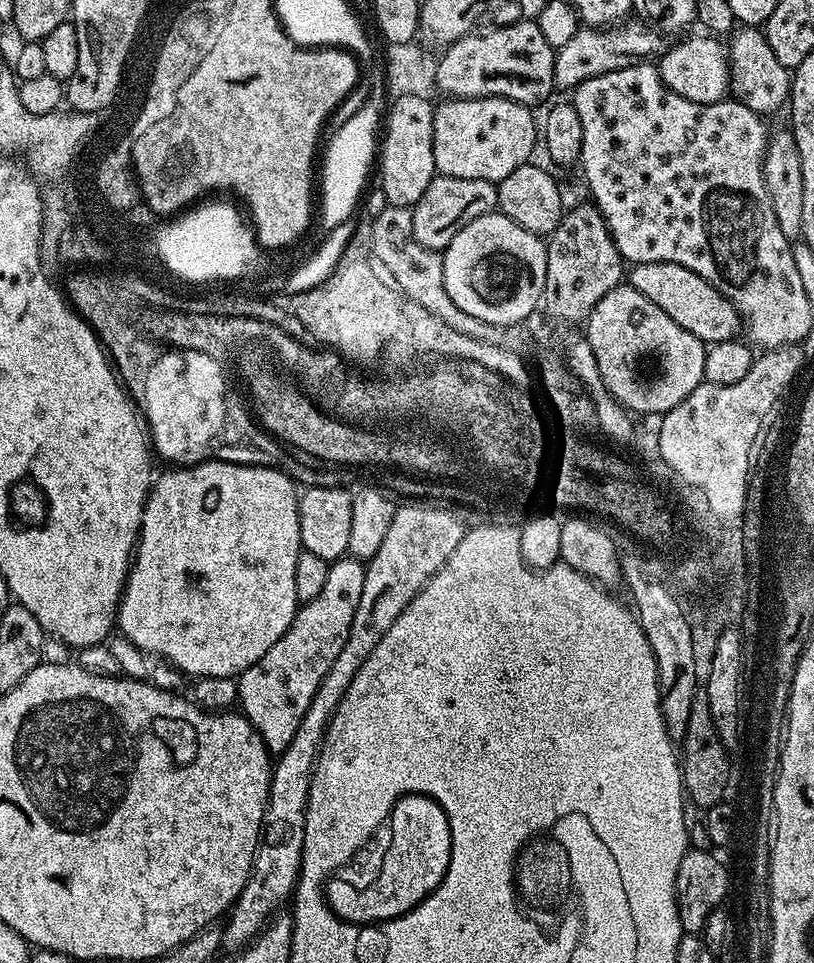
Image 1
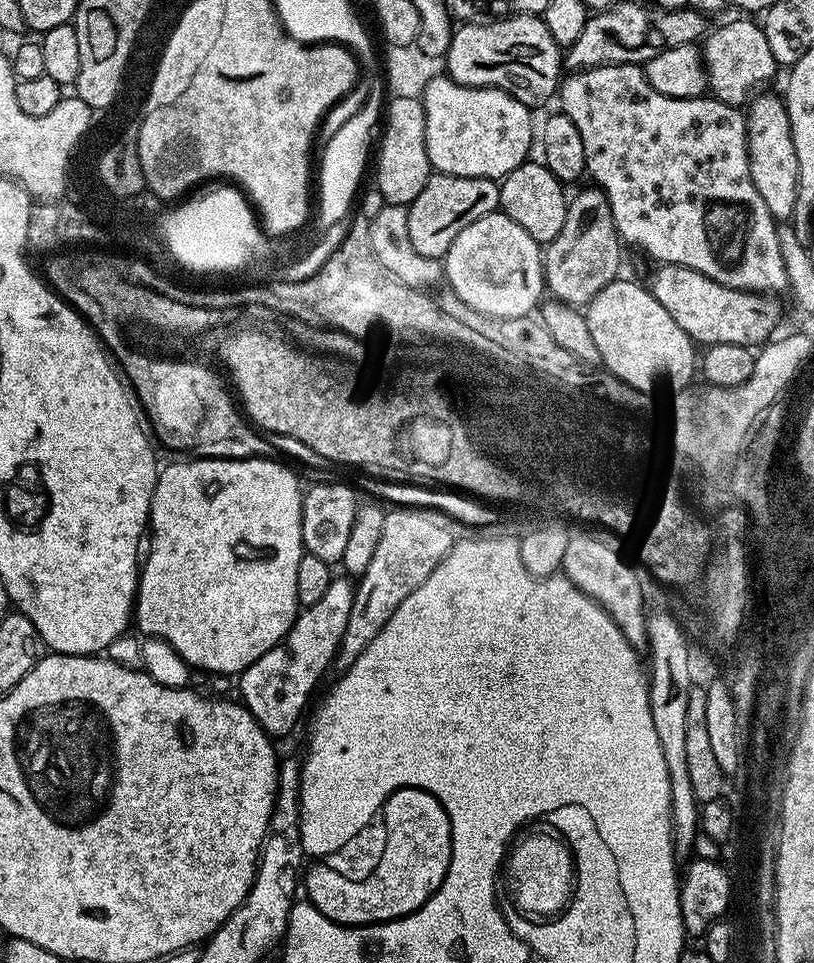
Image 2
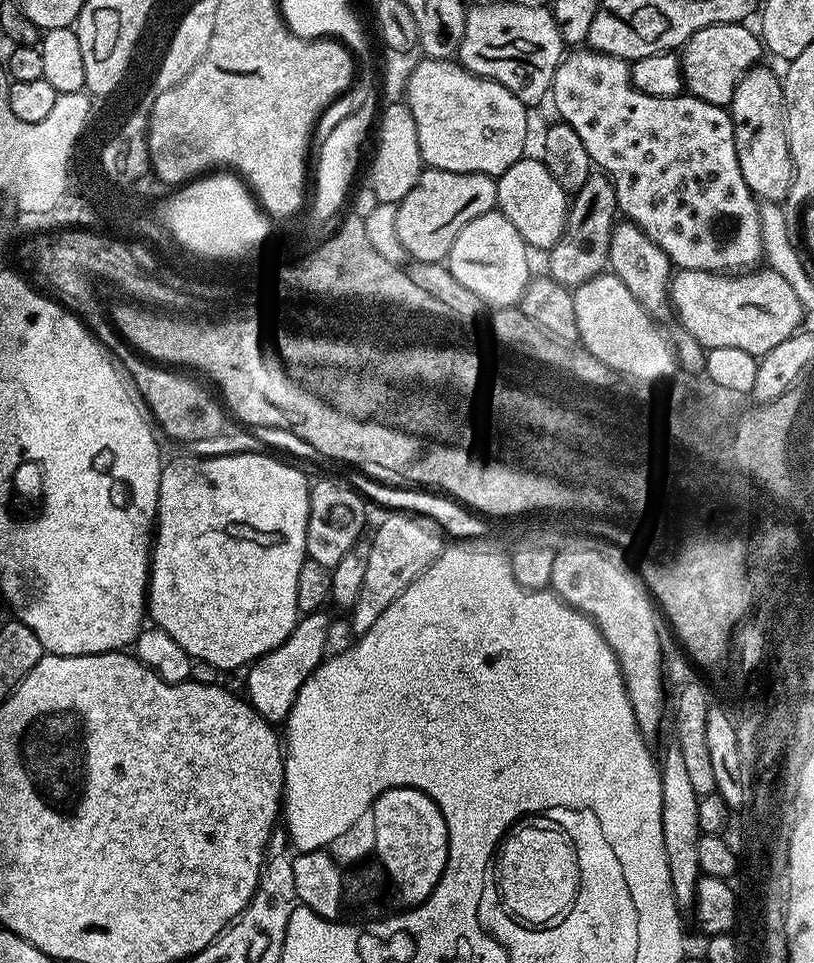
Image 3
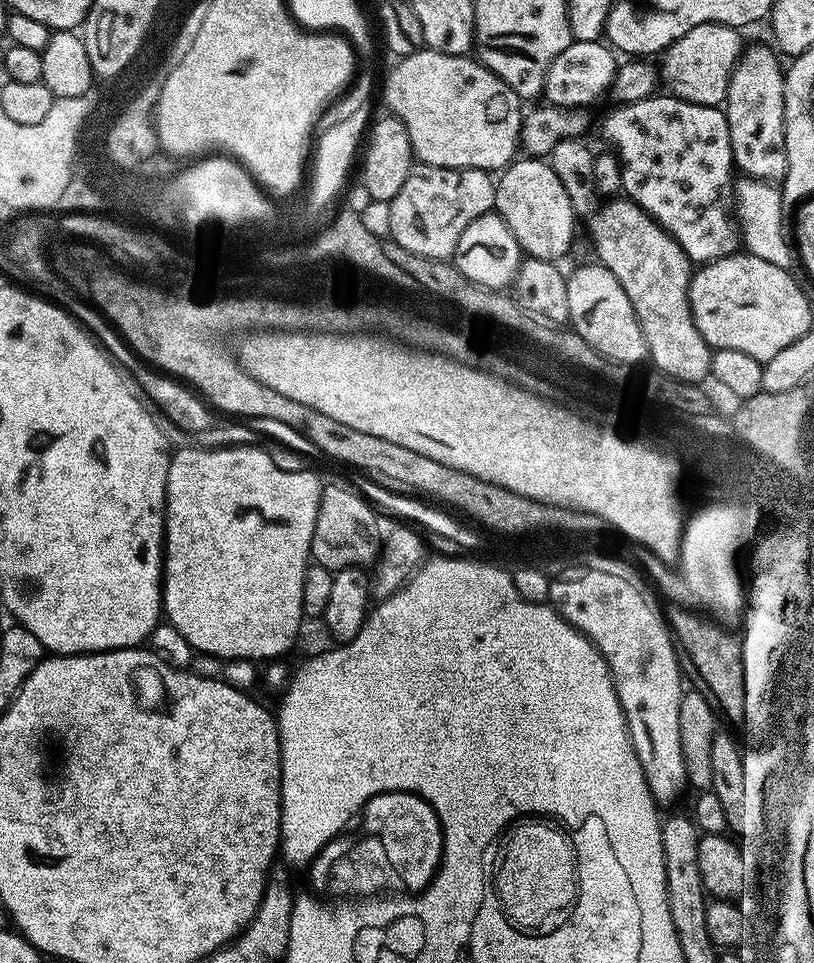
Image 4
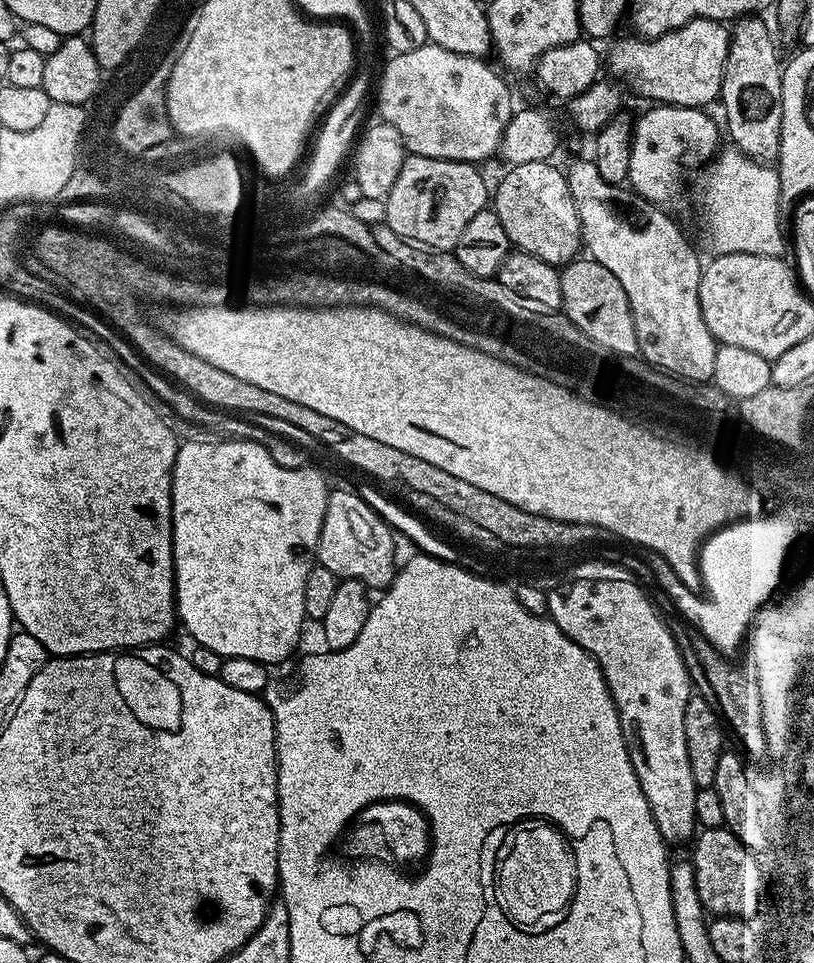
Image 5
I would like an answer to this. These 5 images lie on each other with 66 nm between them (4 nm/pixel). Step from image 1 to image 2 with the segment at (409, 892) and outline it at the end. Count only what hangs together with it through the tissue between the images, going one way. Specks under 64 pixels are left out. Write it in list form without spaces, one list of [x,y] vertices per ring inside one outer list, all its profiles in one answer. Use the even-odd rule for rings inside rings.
[[[399,788],[386,808],[386,822],[388,848],[378,872],[366,884],[344,884],[338,874],[326,868],[303,873],[302,892],[307,903],[335,924],[388,918],[416,904],[422,907],[445,880],[452,853],[452,827],[445,808],[433,795],[417,788]]]

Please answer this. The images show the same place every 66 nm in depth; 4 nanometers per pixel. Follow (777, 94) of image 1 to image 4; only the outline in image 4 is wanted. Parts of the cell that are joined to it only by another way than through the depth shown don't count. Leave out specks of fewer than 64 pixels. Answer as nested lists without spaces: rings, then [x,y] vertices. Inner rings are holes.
[[[725,24],[694,26],[690,34],[678,38],[659,57],[658,71],[665,88],[680,100],[715,108],[723,105],[734,66],[740,60],[741,33]]]

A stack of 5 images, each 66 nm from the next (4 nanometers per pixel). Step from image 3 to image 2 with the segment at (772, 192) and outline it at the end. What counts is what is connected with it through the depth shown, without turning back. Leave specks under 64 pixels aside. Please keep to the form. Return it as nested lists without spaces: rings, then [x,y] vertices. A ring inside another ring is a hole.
[[[763,92],[753,95],[746,105],[750,178],[762,202],[766,202],[766,210],[770,210],[773,220],[788,222],[798,202],[798,150],[794,150],[792,123],[783,99],[777,93],[775,96],[772,92]]]

